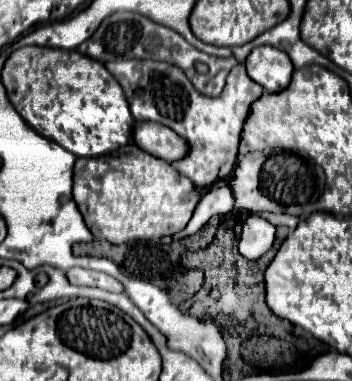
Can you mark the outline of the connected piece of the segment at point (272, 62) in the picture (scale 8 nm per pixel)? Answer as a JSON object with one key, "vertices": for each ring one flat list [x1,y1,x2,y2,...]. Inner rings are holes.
{"vertices":[[259,46,245,60,251,80,261,84,267,92,283,92,291,82,293,64,283,50,273,46]]}

